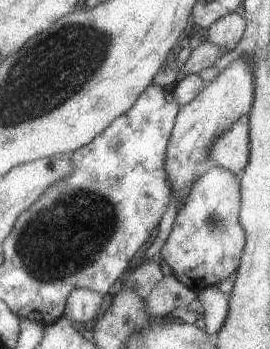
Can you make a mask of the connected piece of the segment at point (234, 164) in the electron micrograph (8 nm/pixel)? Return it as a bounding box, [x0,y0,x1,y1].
[210,114,250,176]

